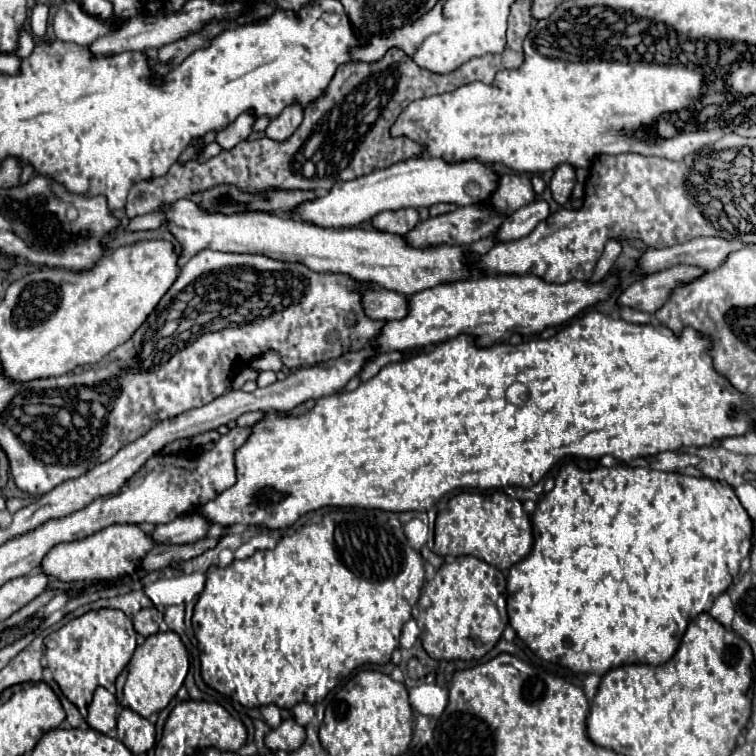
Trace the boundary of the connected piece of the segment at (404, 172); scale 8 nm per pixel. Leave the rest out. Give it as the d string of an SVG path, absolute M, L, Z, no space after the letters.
M414 157L400 161L392 167L374 171L366 177L354 181L338 181L324 197L304 201L292 209L290 215L300 217L318 227L356 227L380 211L404 209L404 207L430 207L436 203L456 203L456 205L476 205L486 201L494 191L496 173L478 161L466 163L446 163L434 157Z

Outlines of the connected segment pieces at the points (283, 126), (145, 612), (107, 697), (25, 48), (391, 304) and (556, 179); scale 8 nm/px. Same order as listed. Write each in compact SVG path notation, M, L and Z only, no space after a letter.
M294 101L278 117L274 117L270 121L266 135L274 141L284 141L298 129L300 123L302 123L302 105L298 101Z
M148 607L148 609L140 609L134 617L132 617L132 623L134 623L134 629L142 635L142 637L150 637L154 633L160 631L160 611L156 607Z
M98 687L94 691L94 699L88 707L88 725L100 733L108 733L116 727L116 717L118 717L118 701L116 697L106 691L104 687Z
M22 31L22 37L20 37L20 41L18 41L20 45L18 45L18 51L16 51L16 55L18 57L28 57L30 53L32 53L32 49L34 49L34 39L32 39L32 35L28 35L26 31Z
M370 289L362 293L362 307L372 321L402 319L406 315L406 297L388 289Z
M564 163L554 171L554 177L550 181L550 191L552 191L552 197L556 199L556 203L564 205L570 199L574 183L576 183L576 169L572 165Z

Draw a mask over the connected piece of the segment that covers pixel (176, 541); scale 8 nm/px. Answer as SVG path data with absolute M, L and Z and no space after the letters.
M190 511L176 517L174 521L166 525L158 525L150 533L150 537L156 545L186 545L186 543L196 543L202 537L206 537L208 527L210 523L202 515Z

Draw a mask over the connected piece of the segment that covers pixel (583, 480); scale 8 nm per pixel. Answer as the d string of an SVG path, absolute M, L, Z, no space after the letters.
M574 463L564 465L556 477L556 485L550 493L546 493L532 513L532 535L534 547L526 559L518 561L508 573L508 619L514 627L516 635L544 661L552 661L572 669L574 673L596 673L604 675L606 671L626 665L626 663L650 663L662 665L666 663L678 649L680 639L688 627L688 623L698 615L712 607L714 599L724 593L734 577L740 571L740 563L750 553L750 533L752 519L746 509L740 505L732 487L720 485L708 477L690 477L680 473L666 473L642 467L596 467L592 471L582 471Z

